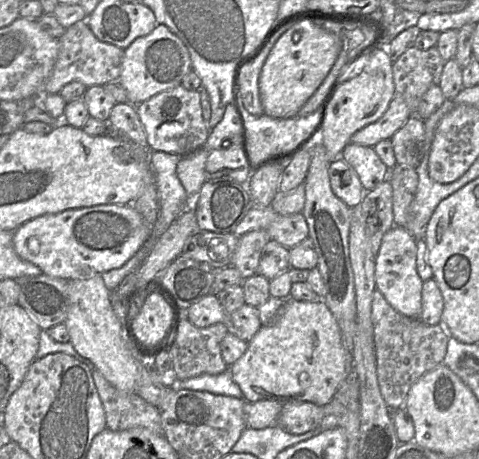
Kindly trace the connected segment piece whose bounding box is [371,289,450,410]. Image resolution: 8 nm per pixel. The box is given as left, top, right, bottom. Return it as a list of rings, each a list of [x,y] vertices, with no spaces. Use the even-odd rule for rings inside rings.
[[[377,289],[373,292],[371,318],[379,389],[391,410],[405,409],[411,386],[425,373],[443,363],[450,338],[442,324],[427,325],[397,312]]]

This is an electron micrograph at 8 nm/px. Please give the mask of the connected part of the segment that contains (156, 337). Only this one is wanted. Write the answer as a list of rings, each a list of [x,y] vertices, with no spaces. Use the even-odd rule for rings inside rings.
[[[153,293],[149,295],[132,323],[139,343],[146,348],[156,346],[164,337],[174,320],[174,314],[165,299]]]

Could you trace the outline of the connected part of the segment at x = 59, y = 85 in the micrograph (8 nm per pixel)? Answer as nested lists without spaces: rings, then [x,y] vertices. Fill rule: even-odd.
[[[87,20],[78,21],[66,28],[65,33],[58,40],[58,56],[44,85],[46,93],[59,94],[66,84],[74,81],[81,82],[88,88],[94,85],[103,86],[108,82],[118,80],[124,50],[113,44],[98,40],[91,31]]]

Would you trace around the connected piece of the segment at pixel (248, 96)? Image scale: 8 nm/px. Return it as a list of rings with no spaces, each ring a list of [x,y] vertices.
[[[279,29],[269,40],[266,47],[252,62],[246,64],[239,72],[238,90],[243,107],[252,115],[263,115],[264,110],[260,100],[259,77],[263,65],[277,40],[287,31]]]

